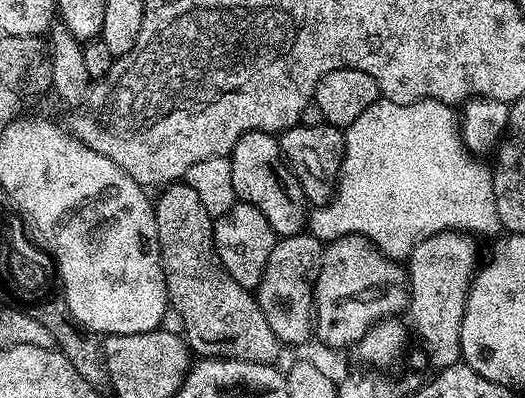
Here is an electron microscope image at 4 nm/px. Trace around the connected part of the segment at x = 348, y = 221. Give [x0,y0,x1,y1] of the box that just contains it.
[306,99,500,257]

